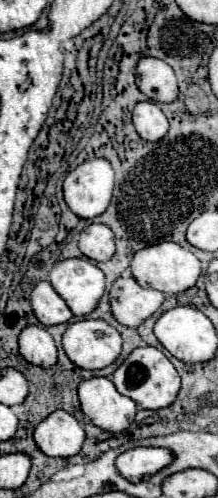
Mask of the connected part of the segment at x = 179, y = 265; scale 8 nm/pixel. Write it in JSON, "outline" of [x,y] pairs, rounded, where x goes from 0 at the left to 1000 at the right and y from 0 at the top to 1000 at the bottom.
{"outline":[[[748,484],[748,488],[720,488],[720,492],[628,504],[601,524],[601,548],[610,548],[610,560],[647,576],[693,576],[757,592],[784,592],[784,588],[839,588],[894,572],[894,564],[922,548],[922,528],[867,500],[839,500],[812,488]]]}

